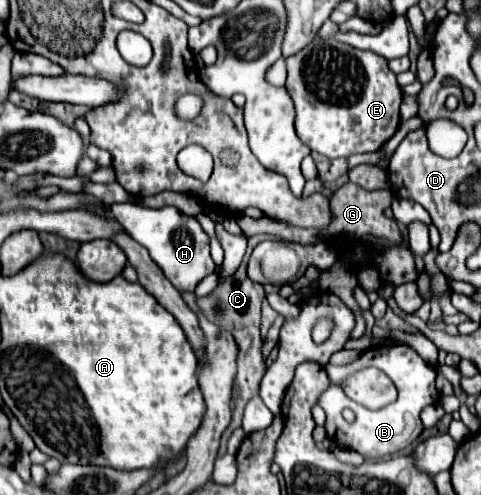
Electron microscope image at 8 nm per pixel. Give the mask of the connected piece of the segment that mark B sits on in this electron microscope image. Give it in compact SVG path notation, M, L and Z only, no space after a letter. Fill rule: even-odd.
M374 345L348 365L340 365L340 367L326 365L326 373L332 379L332 385L318 399L318 405L326 411L326 425L324 425L326 437L332 439L338 447L346 447L346 449L360 453L364 459L380 459L384 455L398 453L398 451L406 449L408 445L412 445L420 437L420 433L424 431L422 421L420 421L422 409L426 405L436 403L436 399L438 399L438 391L434 385L436 383L436 369L430 367L408 345ZM364 367L378 367L394 381L394 385L398 387L396 403L372 411L372 409L366 409L358 403L354 403L352 399L348 399L344 395L344 391L340 389L340 381L344 377L348 377L350 373L364 369ZM342 409L352 409L356 413L356 421L346 423L342 419Z

